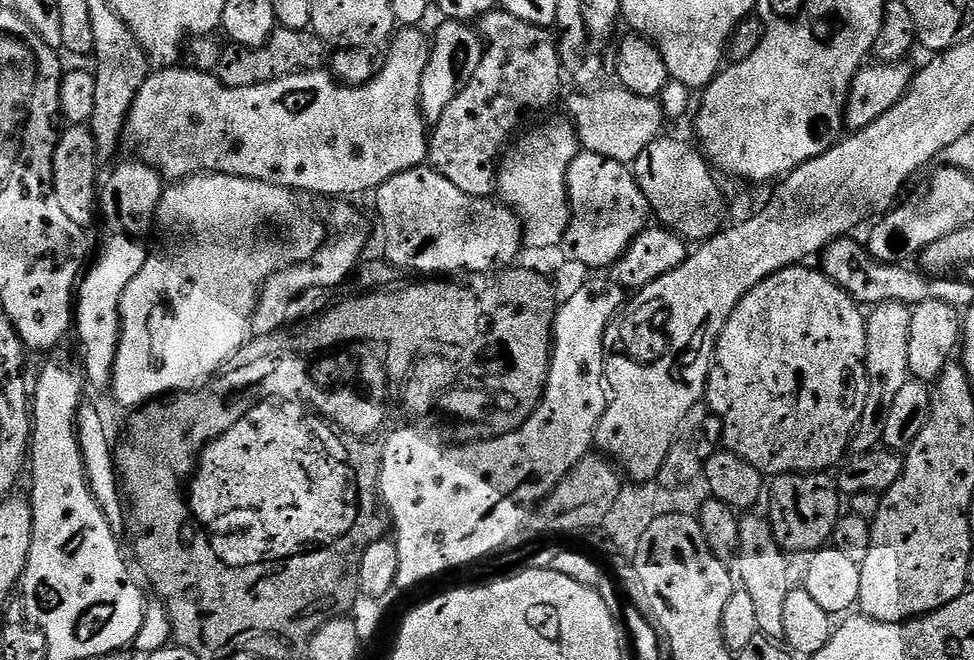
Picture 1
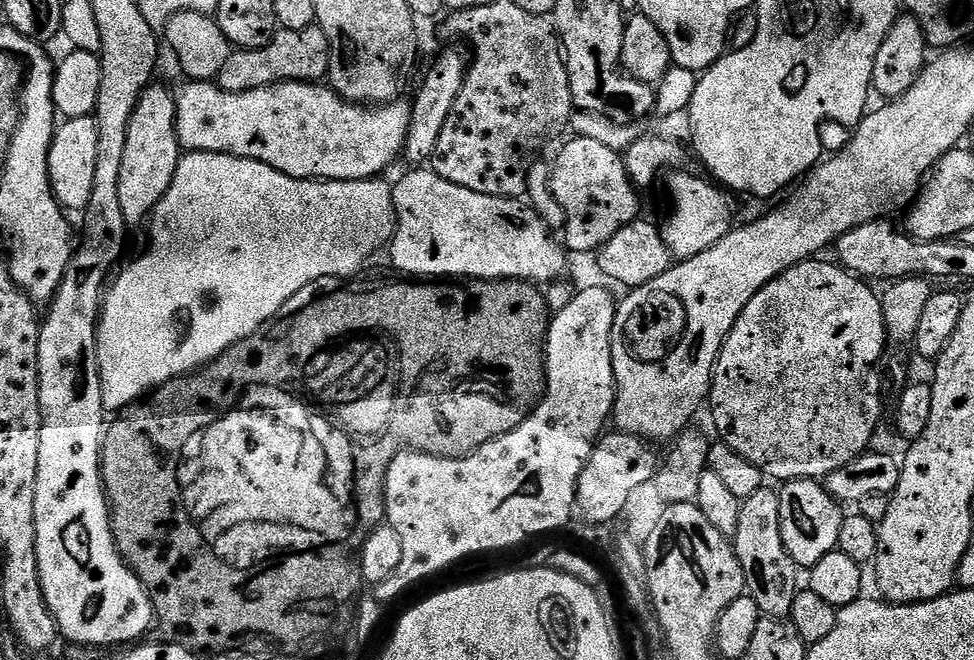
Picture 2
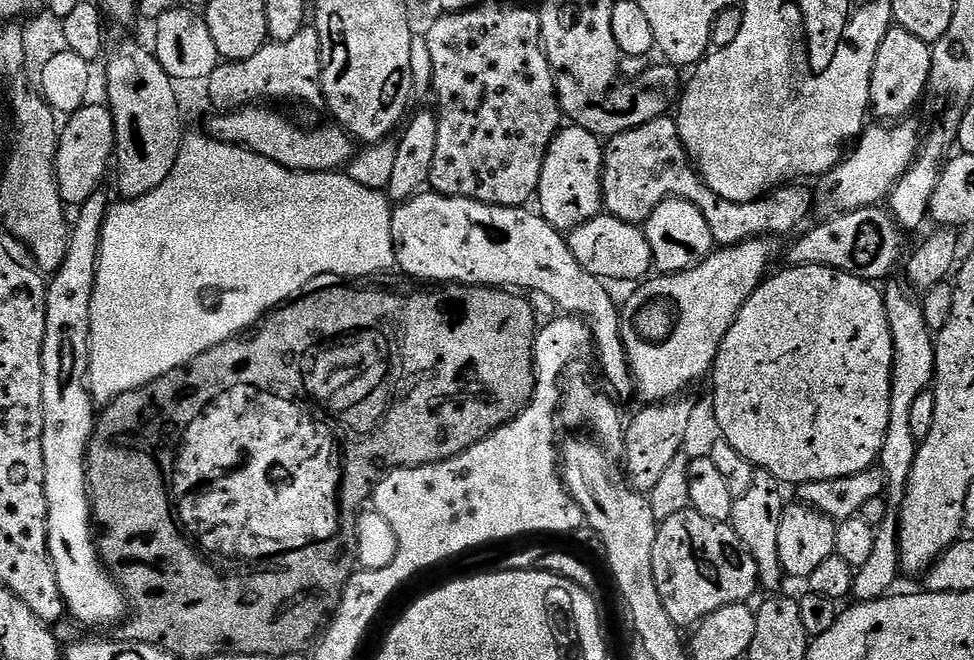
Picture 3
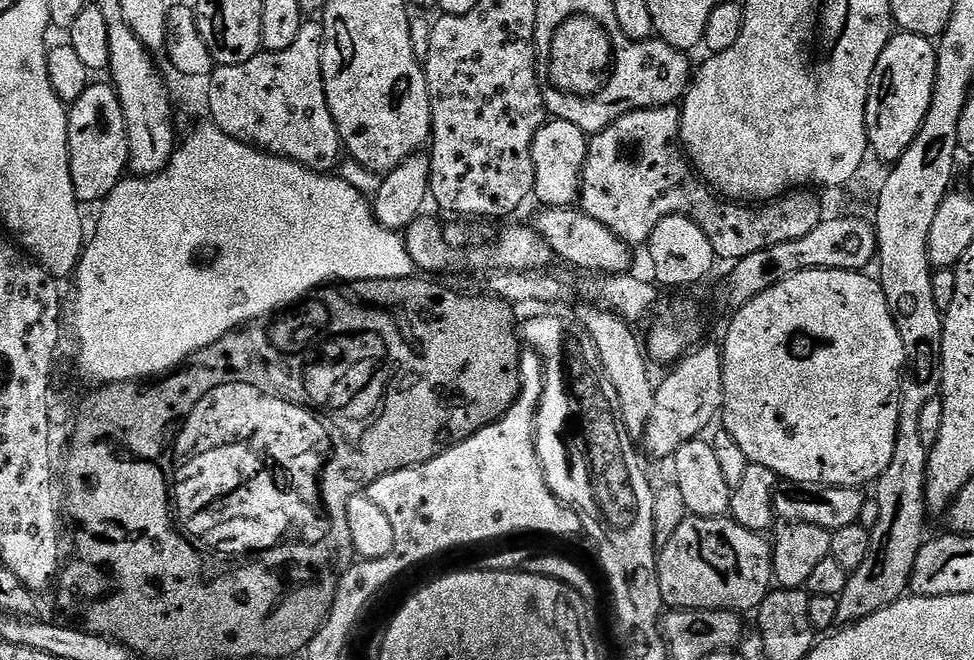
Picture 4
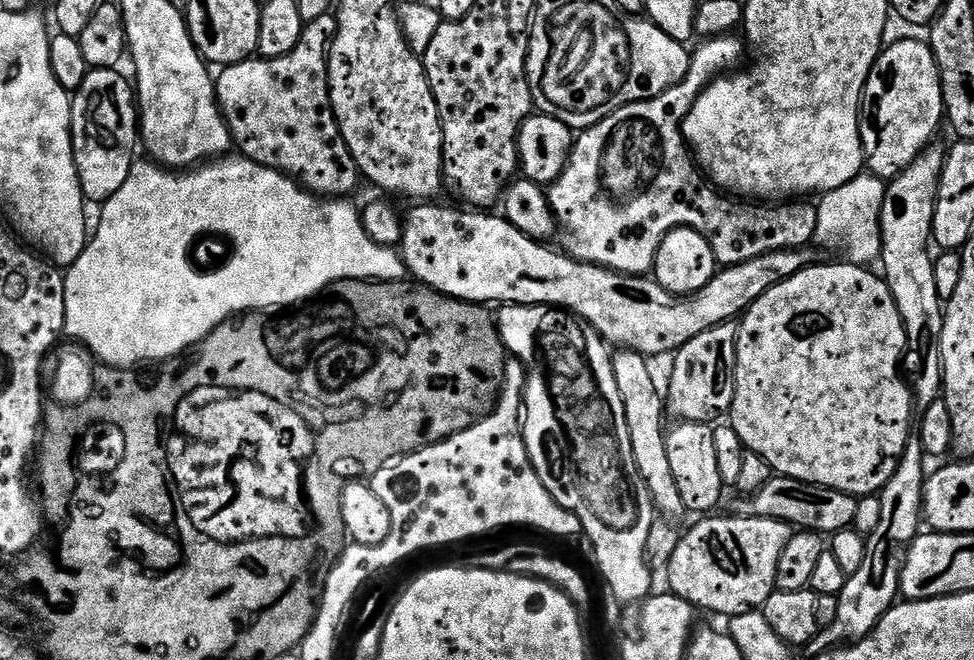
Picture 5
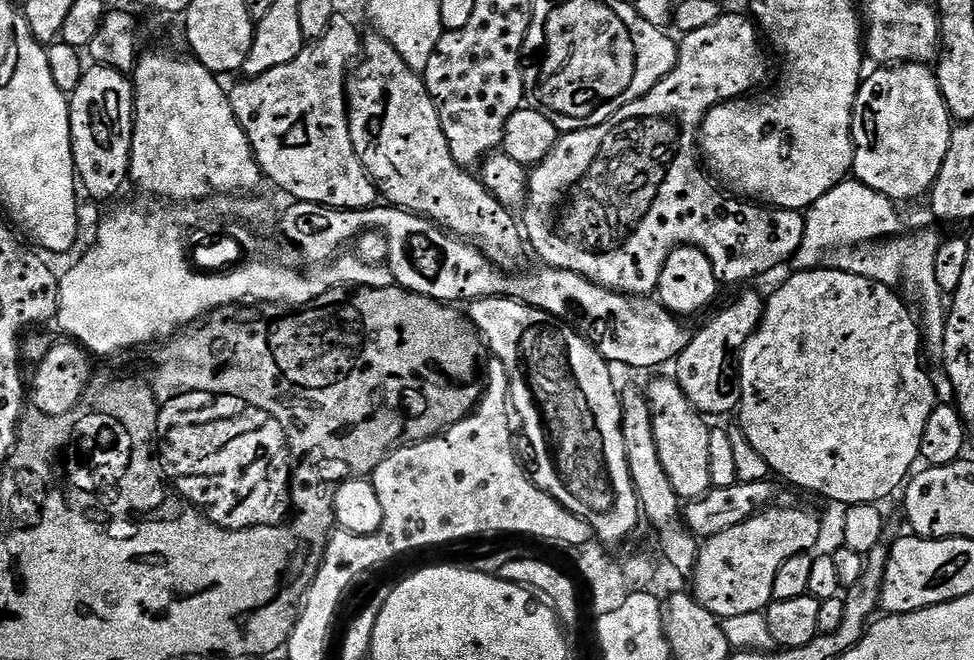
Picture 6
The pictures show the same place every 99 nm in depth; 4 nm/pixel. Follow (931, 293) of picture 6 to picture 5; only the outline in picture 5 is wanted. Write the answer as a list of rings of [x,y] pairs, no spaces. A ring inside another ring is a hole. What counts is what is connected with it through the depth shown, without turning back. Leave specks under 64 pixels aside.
[[[871,174],[854,177],[846,186],[838,186],[838,190],[823,193],[821,203],[817,207],[817,230],[815,243],[829,248],[832,252],[841,252],[843,259],[849,264],[861,266],[875,265],[880,259],[880,215],[884,201],[885,181]]]

